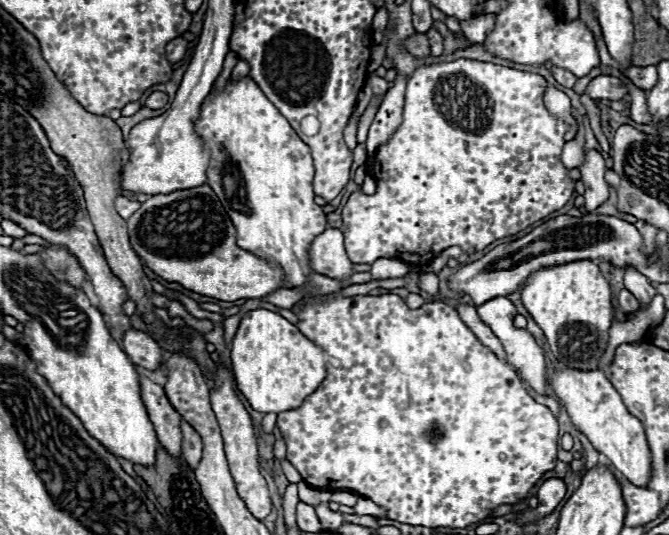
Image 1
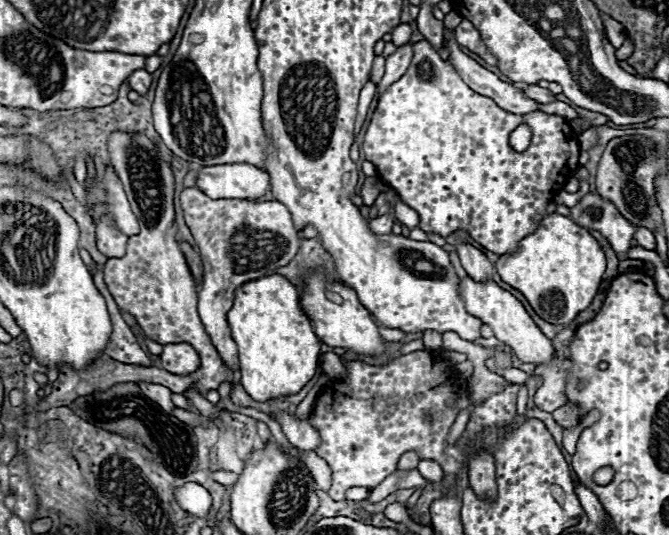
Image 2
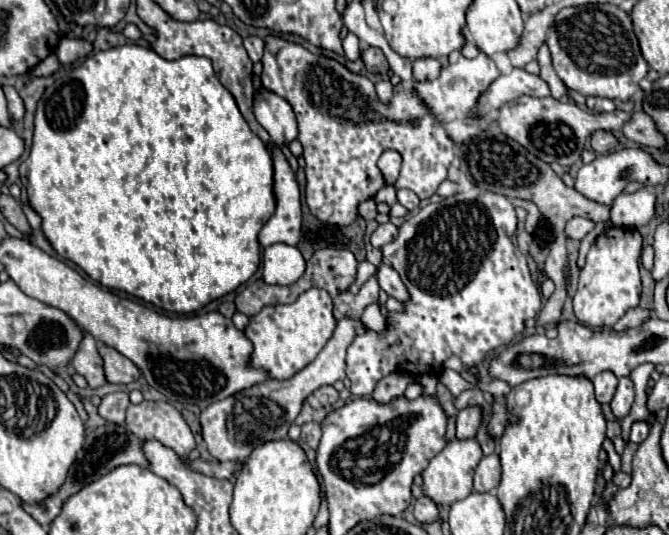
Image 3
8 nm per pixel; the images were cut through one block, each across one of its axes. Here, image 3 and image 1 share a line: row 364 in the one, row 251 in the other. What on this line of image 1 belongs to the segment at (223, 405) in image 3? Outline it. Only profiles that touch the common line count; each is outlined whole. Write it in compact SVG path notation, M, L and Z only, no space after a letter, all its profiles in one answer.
M326 228L312 240L308 248L308 260L314 272L330 278L346 280L350 274L354 274L352 262L344 250L344 234L338 228Z

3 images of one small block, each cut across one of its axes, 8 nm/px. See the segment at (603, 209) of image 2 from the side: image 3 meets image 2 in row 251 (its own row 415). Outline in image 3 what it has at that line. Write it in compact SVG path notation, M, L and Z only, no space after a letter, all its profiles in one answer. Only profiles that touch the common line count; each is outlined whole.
M626 376L626 378L620 378L616 394L614 394L612 402L610 402L610 408L612 408L614 416L618 420L622 420L622 418L628 416L632 404L634 404L634 388L632 388L632 380Z

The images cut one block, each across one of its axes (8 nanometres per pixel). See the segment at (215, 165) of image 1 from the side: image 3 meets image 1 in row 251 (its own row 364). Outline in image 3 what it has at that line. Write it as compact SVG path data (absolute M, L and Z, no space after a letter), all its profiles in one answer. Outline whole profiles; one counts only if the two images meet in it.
M320 288L302 292L292 304L266 306L256 316L250 316L244 330L248 340L254 344L250 366L266 370L272 380L288 380L318 356L318 352L330 340L334 328L336 320L332 314L332 298Z

